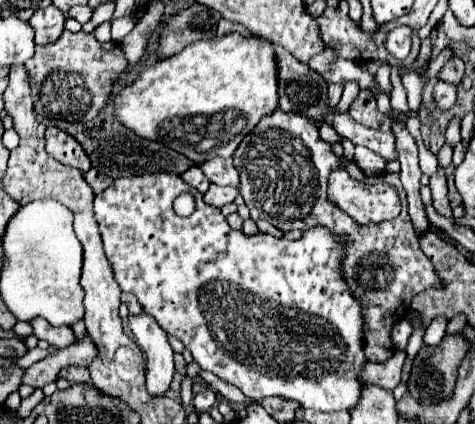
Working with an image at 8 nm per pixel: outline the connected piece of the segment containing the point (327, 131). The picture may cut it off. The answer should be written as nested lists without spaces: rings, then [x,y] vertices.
[[[319,123],[319,135],[327,141],[327,143],[341,143],[341,135],[329,125],[329,123]]]

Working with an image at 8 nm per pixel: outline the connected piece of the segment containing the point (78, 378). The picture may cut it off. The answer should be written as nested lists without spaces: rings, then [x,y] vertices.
[[[67,367],[67,369],[61,369],[59,377],[65,377],[69,383],[87,383],[89,369],[87,367]]]

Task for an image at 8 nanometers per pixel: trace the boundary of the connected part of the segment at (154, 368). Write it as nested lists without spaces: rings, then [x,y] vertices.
[[[129,315],[129,327],[147,357],[147,391],[151,395],[163,395],[173,377],[173,349],[167,341],[167,331],[149,315]]]

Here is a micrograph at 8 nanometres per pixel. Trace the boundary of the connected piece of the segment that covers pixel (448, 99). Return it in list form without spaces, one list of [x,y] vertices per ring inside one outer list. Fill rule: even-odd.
[[[445,81],[437,83],[437,87],[435,87],[435,101],[437,101],[439,109],[453,107],[455,101],[457,101],[457,85],[445,83]]]

